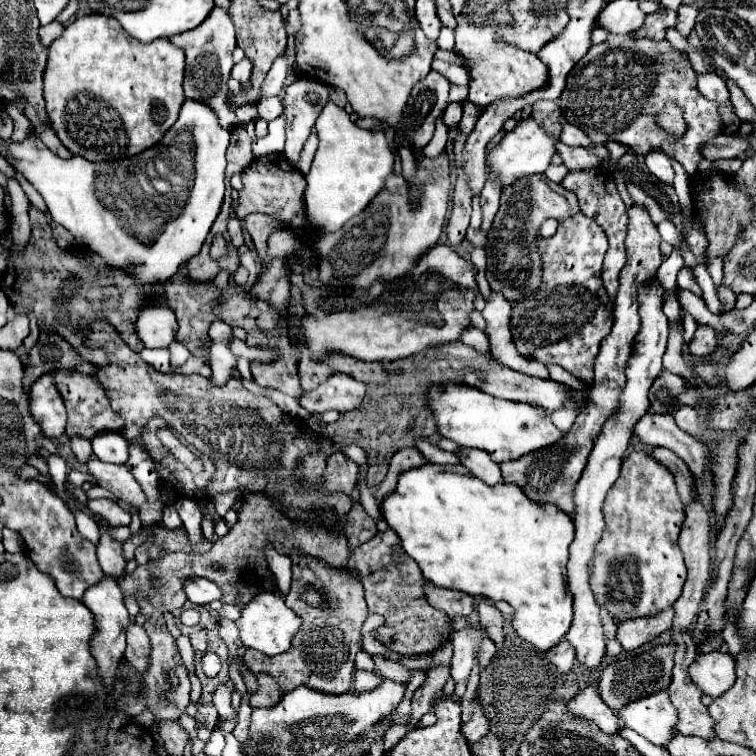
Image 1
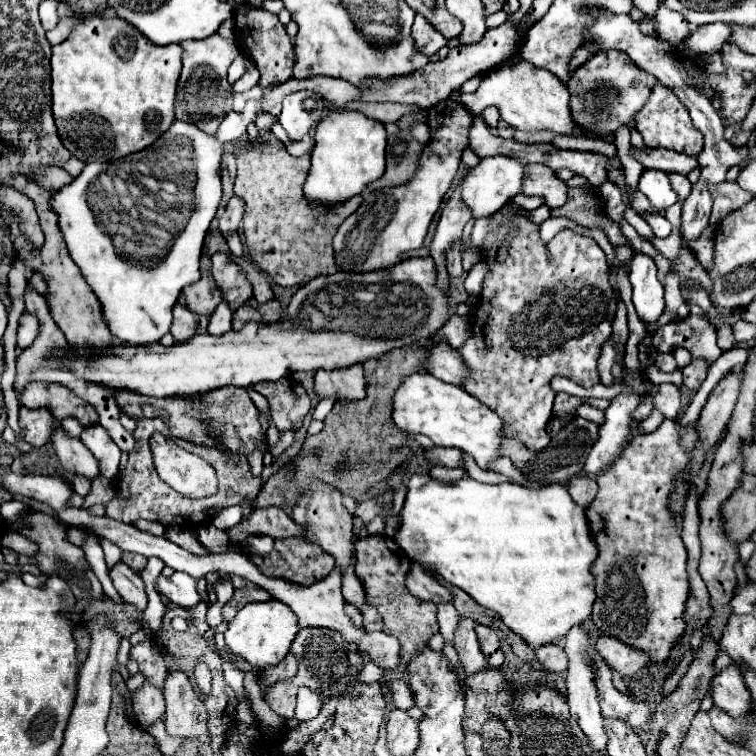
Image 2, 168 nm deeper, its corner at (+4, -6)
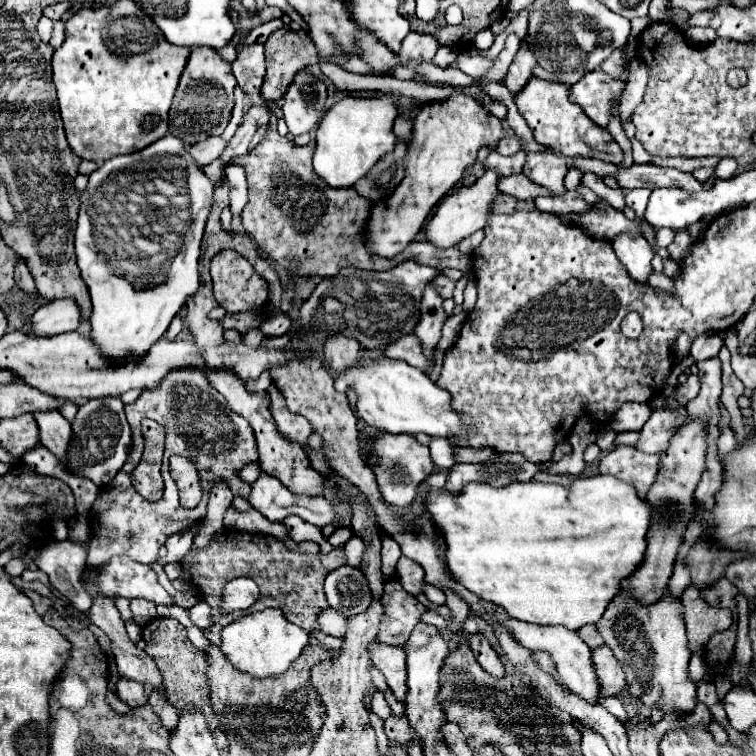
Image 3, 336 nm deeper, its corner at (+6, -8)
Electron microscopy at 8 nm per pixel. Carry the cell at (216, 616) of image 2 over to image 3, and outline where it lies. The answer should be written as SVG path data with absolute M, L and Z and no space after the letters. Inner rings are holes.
M197 602L193 608L189 608L189 618L199 628L211 626L211 608L205 602Z

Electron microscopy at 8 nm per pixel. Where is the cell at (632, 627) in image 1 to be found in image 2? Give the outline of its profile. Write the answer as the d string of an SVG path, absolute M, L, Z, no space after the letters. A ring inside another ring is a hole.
M603 636L595 642L597 652L603 656L603 660L613 666L621 676L633 676L637 670L641 670L647 662L649 656L643 650L637 650L629 644L623 644L617 638Z

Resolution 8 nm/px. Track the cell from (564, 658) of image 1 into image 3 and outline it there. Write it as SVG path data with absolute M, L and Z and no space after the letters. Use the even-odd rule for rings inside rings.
M533 652L533 660L539 664L539 668L543 670L543 672L547 672L547 674L553 674L553 660L551 660L551 656L547 654L547 652Z

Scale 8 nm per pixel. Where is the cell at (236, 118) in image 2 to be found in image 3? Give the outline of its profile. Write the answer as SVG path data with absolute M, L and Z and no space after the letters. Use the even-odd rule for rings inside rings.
M213 136L213 138L207 138L207 140L197 142L195 146L191 146L191 148L189 148L189 154L193 156L195 164L197 164L199 168L203 168L203 166L211 164L215 158L219 158L225 146L227 146L225 140L221 140L219 136Z

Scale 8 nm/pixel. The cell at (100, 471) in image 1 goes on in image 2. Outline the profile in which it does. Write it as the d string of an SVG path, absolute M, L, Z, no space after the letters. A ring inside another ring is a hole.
M59 428L59 430L55 430L55 436L51 440L53 440L53 448L55 448L57 458L67 472L77 474L77 476L85 476L89 480L99 478L99 472L101 472L99 464L79 438L69 438Z

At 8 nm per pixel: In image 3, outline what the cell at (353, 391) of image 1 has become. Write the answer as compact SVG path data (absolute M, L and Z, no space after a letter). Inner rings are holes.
M335 334L329 336L325 342L325 360L329 362L329 368L335 372L343 372L349 366L357 364L361 356L361 344L353 338Z

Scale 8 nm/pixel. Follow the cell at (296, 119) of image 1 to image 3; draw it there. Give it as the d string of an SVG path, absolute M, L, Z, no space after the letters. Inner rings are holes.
M299 70L291 86L287 88L283 100L283 114L289 132L297 136L317 128L321 118L325 116L325 102L327 102L325 82L309 70ZM315 84L321 84L321 94L317 92Z

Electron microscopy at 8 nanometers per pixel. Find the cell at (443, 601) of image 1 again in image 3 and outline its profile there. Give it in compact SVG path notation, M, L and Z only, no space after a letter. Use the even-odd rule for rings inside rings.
M401 556L397 560L397 574L395 574L395 580L413 596L421 594L423 590L423 580L425 578L425 572L423 568L415 562L415 560L409 560L407 556Z

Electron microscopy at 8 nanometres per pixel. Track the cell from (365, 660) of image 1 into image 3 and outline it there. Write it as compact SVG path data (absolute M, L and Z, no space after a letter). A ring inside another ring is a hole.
M343 566L325 578L325 594L331 608L351 618L371 604L371 590L361 568Z

